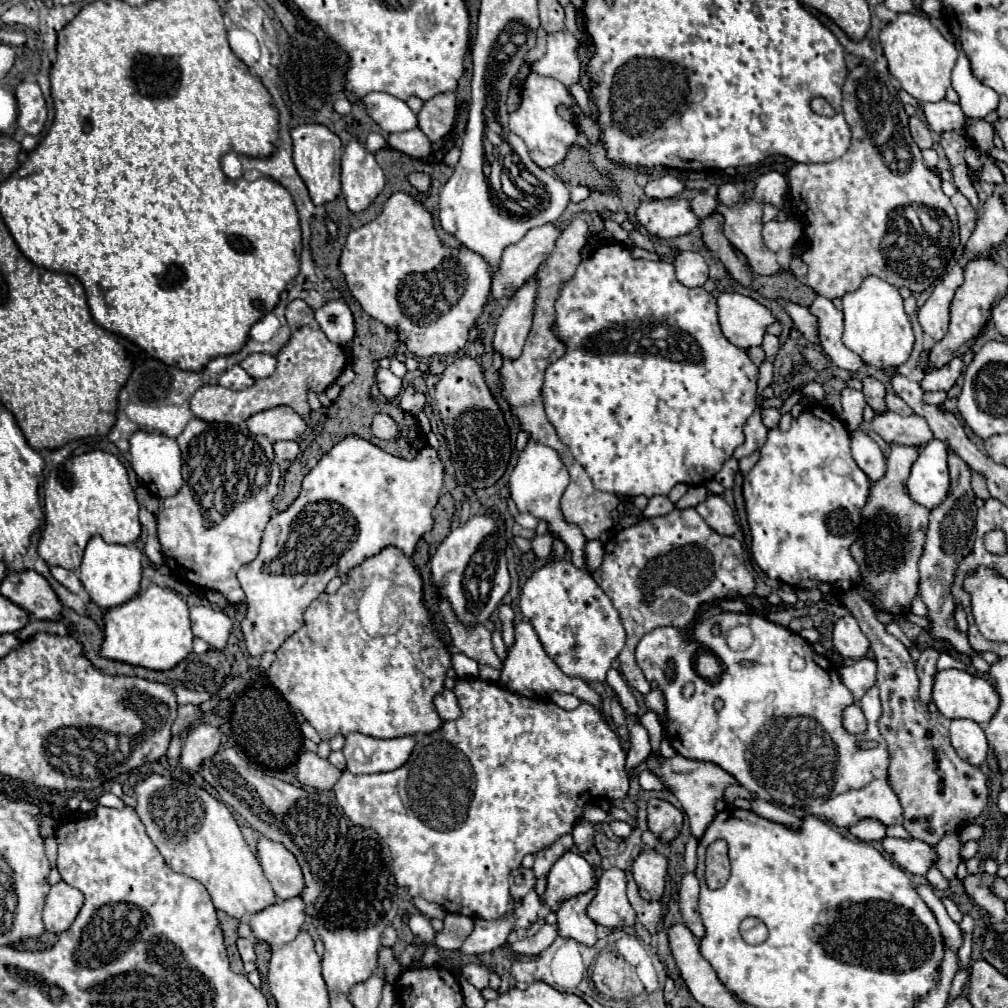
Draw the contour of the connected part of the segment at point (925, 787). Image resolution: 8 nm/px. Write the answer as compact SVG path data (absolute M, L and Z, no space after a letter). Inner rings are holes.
M856 590L846 592L842 602L858 620L862 632L868 636L870 648L874 650L874 660L878 664L876 686L880 690L882 702L878 728L888 744L888 782L904 810L902 826L912 838L936 846L944 834L958 834L960 828L974 822L982 814L988 802L986 776L978 766L964 762L954 752L948 728L940 722L940 714L930 712L928 706L920 702L920 680L916 674L916 662L912 660L908 648L886 632L884 624L876 620L874 608L866 604L866 600Z

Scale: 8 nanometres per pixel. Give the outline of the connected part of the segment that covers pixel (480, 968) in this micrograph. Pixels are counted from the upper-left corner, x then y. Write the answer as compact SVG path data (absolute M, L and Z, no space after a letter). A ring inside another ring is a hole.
M466 964L462 966L462 976L474 984L478 990L488 986L488 976L492 972L492 966L484 966L484 964Z

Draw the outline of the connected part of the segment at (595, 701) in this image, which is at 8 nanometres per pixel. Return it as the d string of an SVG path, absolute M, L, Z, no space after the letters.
M520 622L516 624L516 642L508 650L508 658L504 660L500 684L506 686L512 692L518 692L522 696L536 696L536 694L550 694L550 692L564 692L564 694L574 694L576 698L590 702L596 708L602 708L600 696L588 686L586 680L580 678L570 678L566 676L560 666L544 652L544 646L540 644L536 630L532 628L530 622Z

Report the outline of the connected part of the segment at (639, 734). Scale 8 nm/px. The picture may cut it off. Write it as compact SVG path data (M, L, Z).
M640 722L630 726L630 740L632 740L632 748L626 754L626 768L634 770L640 762L644 762L648 758L652 748L650 748L648 732L646 732L646 728Z

